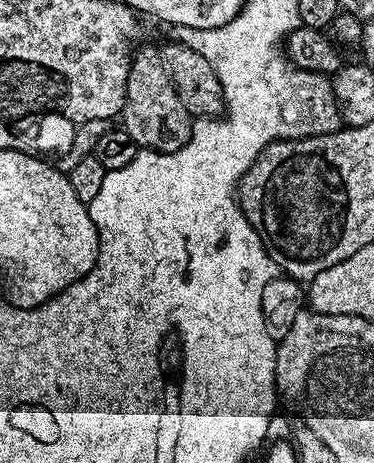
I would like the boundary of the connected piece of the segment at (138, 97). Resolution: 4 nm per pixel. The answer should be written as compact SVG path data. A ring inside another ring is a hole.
M158 47L143 48L131 58L131 69L127 79L127 97L121 113L121 127L133 138L140 149L153 152L176 152L185 146L191 136L193 118L181 106L177 90L163 65L163 58Z

